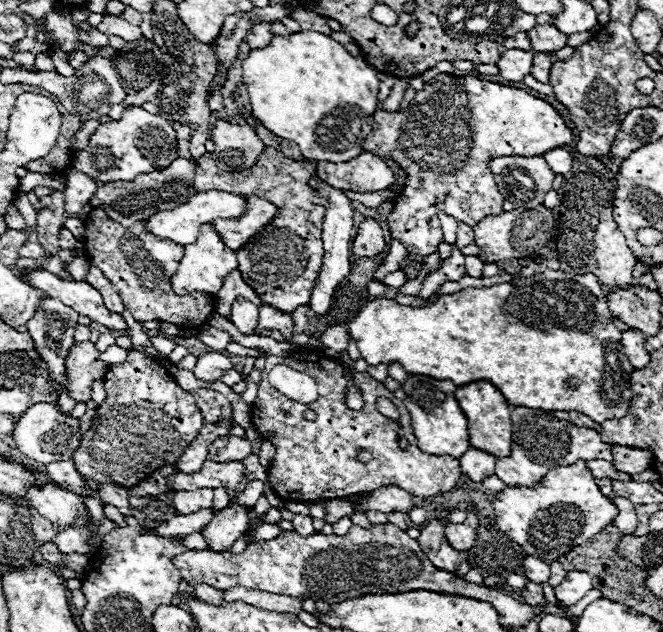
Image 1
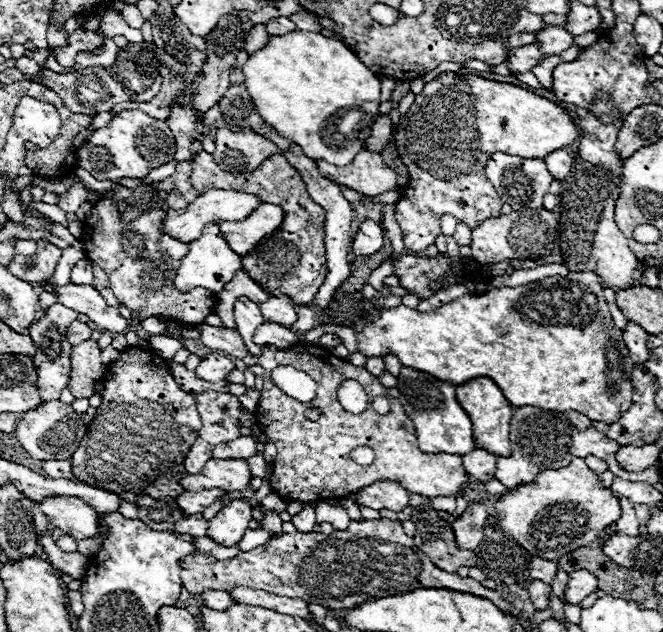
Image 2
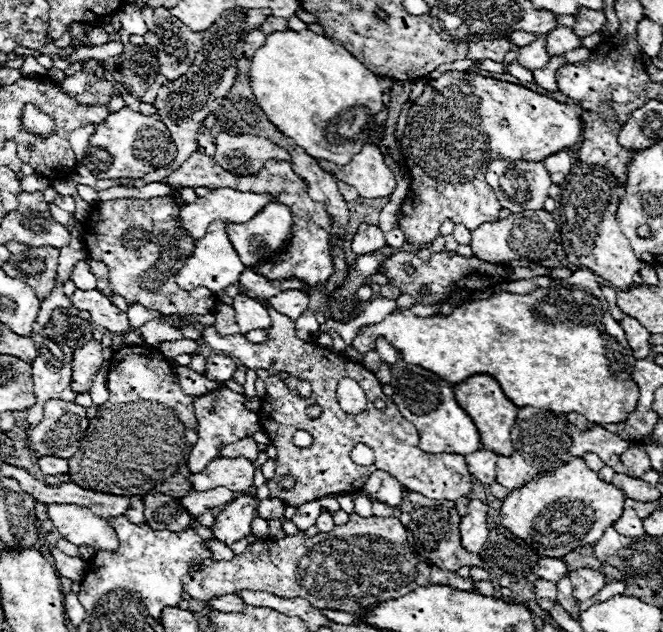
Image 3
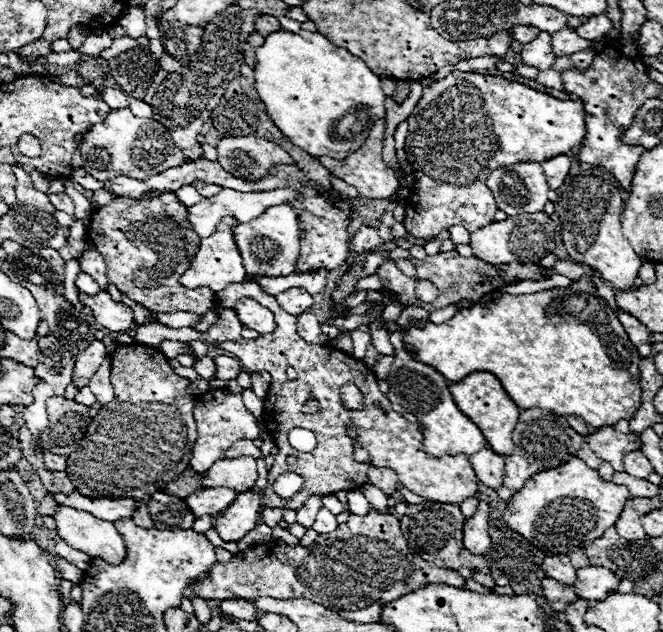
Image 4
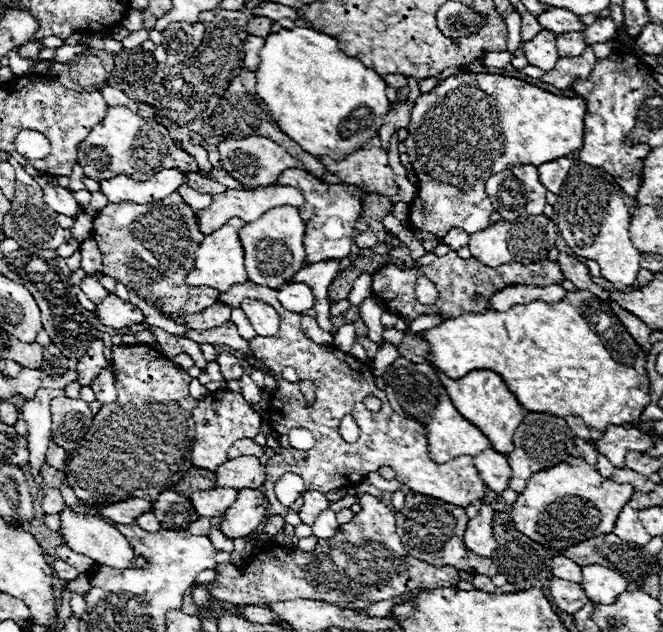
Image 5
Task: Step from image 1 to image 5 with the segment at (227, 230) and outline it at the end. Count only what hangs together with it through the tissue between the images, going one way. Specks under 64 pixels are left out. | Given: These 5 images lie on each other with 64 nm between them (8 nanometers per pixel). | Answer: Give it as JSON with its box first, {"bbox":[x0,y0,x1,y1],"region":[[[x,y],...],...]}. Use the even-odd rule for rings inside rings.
{"bbox":[240,206,306,290],"region":[[[278,206],[276,210],[268,210],[264,218],[246,224],[240,230],[240,242],[246,254],[248,278],[260,286],[268,286],[274,290],[284,288],[290,282],[292,274],[306,266],[304,258],[304,220],[300,218],[294,206]]]}

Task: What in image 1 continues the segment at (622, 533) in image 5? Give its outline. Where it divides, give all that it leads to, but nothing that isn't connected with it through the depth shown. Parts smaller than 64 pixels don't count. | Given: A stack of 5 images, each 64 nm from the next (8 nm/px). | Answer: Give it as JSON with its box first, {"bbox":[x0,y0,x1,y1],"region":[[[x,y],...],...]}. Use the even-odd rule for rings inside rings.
{"bbox":[612,496,638,534],"region":[[[614,496],[612,502],[618,506],[618,516],[614,518],[614,526],[618,530],[622,530],[624,534],[634,534],[636,526],[638,526],[638,520],[636,520],[636,512],[634,512],[634,504],[628,502],[628,498],[620,498],[620,496]]]}

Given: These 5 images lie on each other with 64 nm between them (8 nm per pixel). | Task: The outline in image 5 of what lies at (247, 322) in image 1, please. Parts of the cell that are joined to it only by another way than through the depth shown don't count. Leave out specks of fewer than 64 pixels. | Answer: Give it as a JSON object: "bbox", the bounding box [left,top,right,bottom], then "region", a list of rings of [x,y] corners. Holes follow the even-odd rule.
{"bbox":[240,298,280,336],"region":[[[248,298],[248,300],[242,302],[240,308],[250,318],[250,322],[252,322],[252,326],[254,326],[258,336],[272,336],[272,334],[278,332],[280,316],[278,316],[278,312],[270,304]]]}

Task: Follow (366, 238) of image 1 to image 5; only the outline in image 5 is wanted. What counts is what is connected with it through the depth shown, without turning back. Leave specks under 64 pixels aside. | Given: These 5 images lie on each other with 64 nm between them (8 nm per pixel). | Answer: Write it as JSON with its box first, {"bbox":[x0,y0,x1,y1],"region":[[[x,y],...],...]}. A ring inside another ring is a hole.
{"bbox":[356,230,378,248],"region":[[[370,230],[360,232],[360,234],[356,236],[356,246],[358,246],[358,248],[372,248],[372,246],[376,246],[376,242],[378,242],[378,238],[376,238],[376,234],[370,232]]]}

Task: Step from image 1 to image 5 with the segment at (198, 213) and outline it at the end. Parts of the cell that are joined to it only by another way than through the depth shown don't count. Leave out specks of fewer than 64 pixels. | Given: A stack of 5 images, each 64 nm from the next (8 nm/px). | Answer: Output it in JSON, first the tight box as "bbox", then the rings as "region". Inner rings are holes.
{"bbox":[198,186,304,234],"region":[[[266,186],[266,188],[254,188],[254,190],[226,190],[222,194],[216,194],[212,200],[212,206],[204,212],[200,212],[198,216],[198,224],[200,230],[204,234],[210,234],[214,230],[218,230],[220,226],[224,226],[230,218],[240,218],[244,222],[254,222],[256,218],[260,218],[262,214],[266,214],[268,210],[276,208],[276,206],[302,206],[304,204],[304,196],[300,190],[290,188],[290,186]]]}

